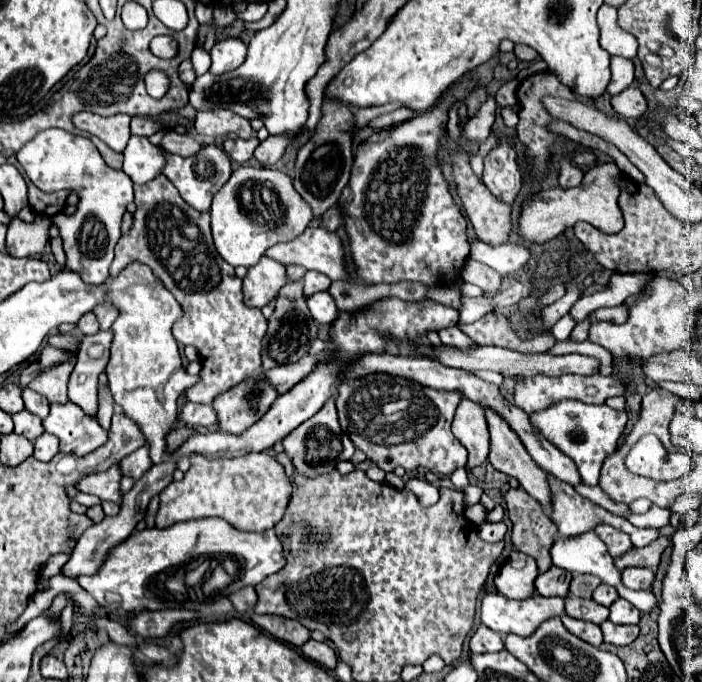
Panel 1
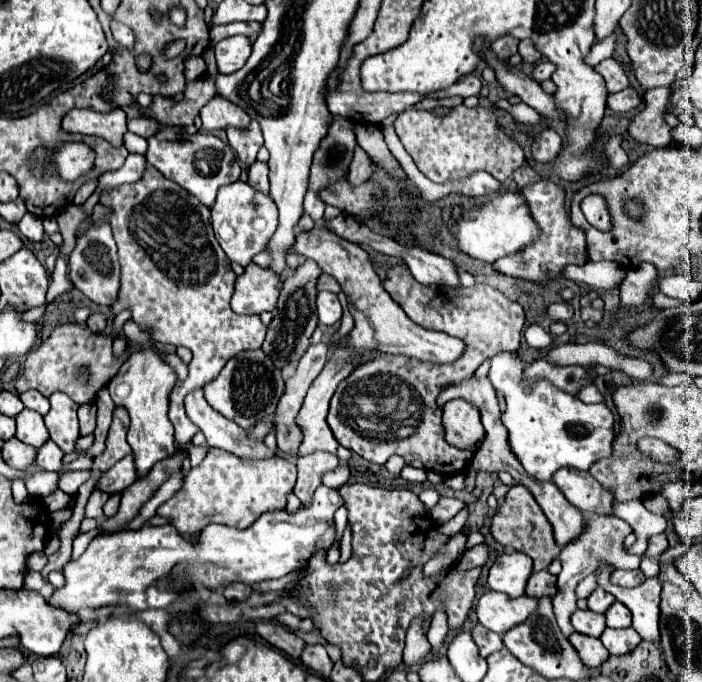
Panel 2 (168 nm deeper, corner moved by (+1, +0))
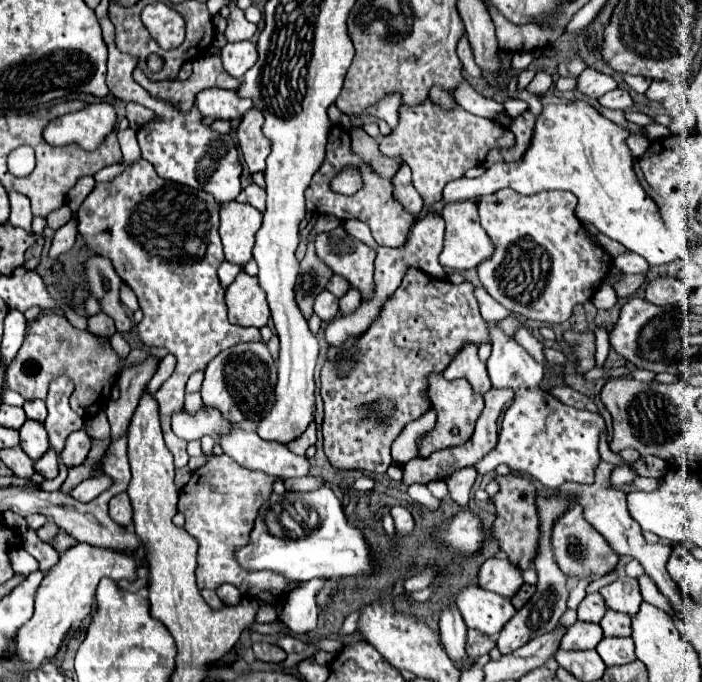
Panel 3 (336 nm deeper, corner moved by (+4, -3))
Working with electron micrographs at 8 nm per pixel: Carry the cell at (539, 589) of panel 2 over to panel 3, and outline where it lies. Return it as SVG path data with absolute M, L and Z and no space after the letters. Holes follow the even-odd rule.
M523 584L523 586L519 588L519 592L511 598L511 604L519 610L519 608L521 608L533 594L535 594L535 586L531 586L531 584Z

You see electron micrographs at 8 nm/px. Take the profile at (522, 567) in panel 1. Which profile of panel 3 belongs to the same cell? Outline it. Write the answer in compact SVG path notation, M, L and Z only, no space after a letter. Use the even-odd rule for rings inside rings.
M489 558L479 570L479 586L499 596L511 598L523 586L523 576L521 570L515 568L515 564L511 564L507 558Z

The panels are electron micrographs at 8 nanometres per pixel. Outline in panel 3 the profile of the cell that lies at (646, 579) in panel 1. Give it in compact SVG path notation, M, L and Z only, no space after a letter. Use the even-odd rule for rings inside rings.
M619 576L615 582L603 586L599 590L599 594L605 598L605 604L611 608L611 610L617 610L617 612L625 612L629 616L633 616L641 602L643 602L643 596L641 596L641 590L639 590L639 582L635 578L629 578L629 576Z

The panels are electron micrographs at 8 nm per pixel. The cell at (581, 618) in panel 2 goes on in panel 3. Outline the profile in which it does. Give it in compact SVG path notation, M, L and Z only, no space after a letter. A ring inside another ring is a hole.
M575 622L563 636L561 648L563 650L591 650L601 642L601 638L603 638L603 632L599 624Z

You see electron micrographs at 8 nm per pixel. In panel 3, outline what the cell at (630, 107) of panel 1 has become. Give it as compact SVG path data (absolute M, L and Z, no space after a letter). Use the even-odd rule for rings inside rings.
M617 88L617 90L611 90L605 96L601 96L599 104L603 108L609 108L609 110L627 110L627 108L633 106L633 98L631 98L631 94L627 90Z

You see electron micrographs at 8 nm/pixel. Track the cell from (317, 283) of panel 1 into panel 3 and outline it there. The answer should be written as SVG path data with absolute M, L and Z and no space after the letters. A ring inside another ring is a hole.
M331 276L329 284L327 284L327 290L329 290L331 294L335 294L337 298L341 298L341 296L349 290L349 284L347 284L347 280L343 280L343 278L339 278L339 276Z

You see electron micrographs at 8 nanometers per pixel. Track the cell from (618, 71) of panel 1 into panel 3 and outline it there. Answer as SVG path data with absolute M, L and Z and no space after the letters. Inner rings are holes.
M585 68L577 78L577 90L589 98L601 98L605 92L615 90L617 86L619 84L611 76L593 68Z

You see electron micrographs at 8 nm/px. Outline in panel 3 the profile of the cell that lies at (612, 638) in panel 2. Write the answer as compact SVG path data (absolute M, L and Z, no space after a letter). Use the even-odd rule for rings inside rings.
M629 636L627 638L603 638L597 646L597 652L607 666L629 664L635 660L635 646Z

